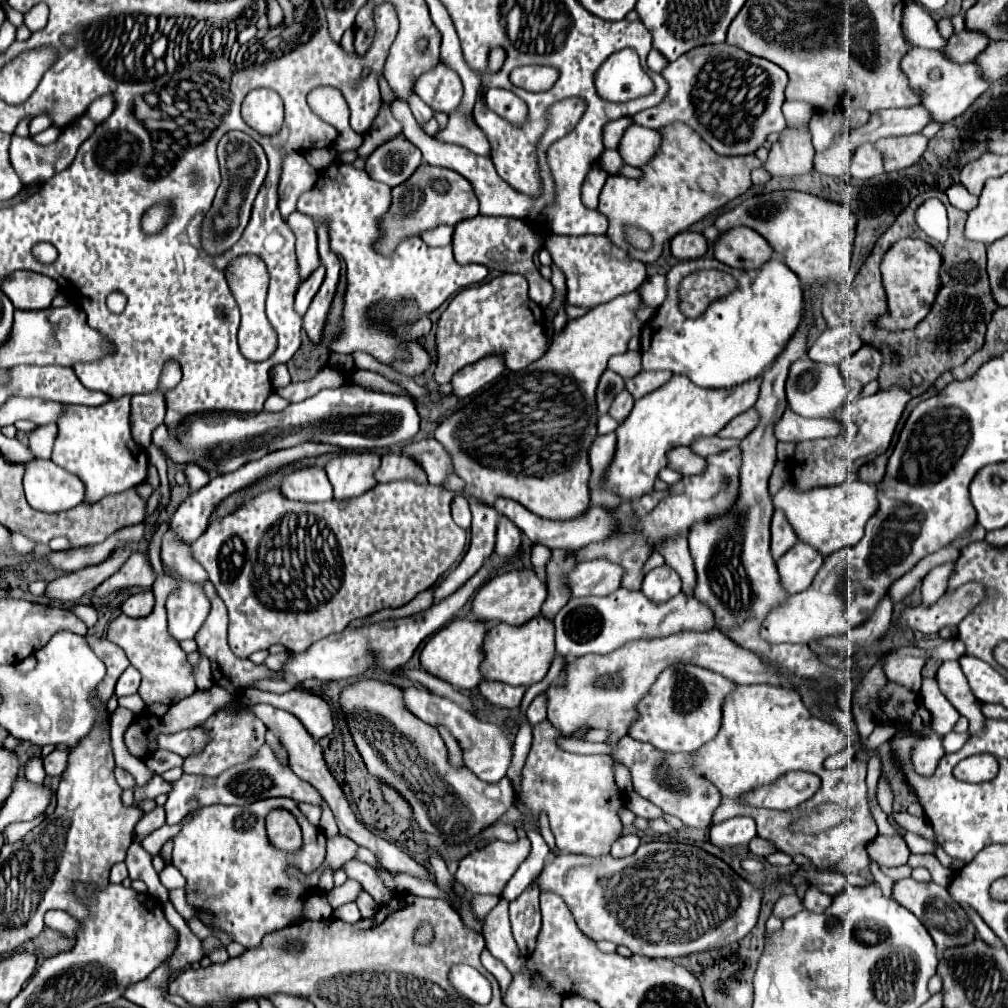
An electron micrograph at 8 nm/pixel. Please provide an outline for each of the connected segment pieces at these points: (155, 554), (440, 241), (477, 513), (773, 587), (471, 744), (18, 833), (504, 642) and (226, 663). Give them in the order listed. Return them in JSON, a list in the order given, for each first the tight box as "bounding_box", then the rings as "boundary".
[{"bounding_box":[149,520,169,575],"boundary":[[[169,520],[159,526],[149,545],[149,559],[151,559],[151,565],[153,565],[153,569],[155,569],[155,573],[157,573],[157,575],[163,575],[163,567],[161,567],[160,558],[161,541],[168,528]]]},{"bounding_box":[421,225,453,247],"boundary":[[[439,225],[431,231],[425,231],[421,235],[421,239],[431,245],[431,247],[443,247],[443,245],[449,245],[451,243],[451,237],[453,237],[453,227],[447,227],[447,225]]]},{"bounding_box":[435,497,499,603],"boundary":[[[469,497],[469,509],[473,513],[469,549],[467,549],[463,561],[457,565],[457,569],[453,573],[449,573],[447,579],[443,579],[437,585],[435,603],[441,601],[443,597],[451,595],[453,591],[457,591],[469,577],[473,577],[481,569],[481,565],[495,551],[495,533],[497,533],[499,513],[495,513],[495,509],[489,505],[481,505],[481,501],[475,501],[473,497]]]},{"bounding_box":[689,315,847,683],"boundary":[[[803,315],[803,325],[799,325],[799,333],[787,341],[787,349],[783,355],[775,359],[775,365],[763,373],[763,385],[759,399],[755,403],[755,411],[759,413],[759,425],[747,435],[747,439],[741,441],[741,467],[739,467],[739,501],[737,509],[731,509],[727,517],[719,517],[719,521],[699,521],[695,529],[691,529],[689,535],[689,551],[695,563],[697,573],[697,585],[695,585],[695,597],[707,603],[715,619],[721,627],[721,631],[739,643],[741,647],[759,653],[765,661],[773,663],[781,671],[791,671],[801,677],[823,677],[833,675],[839,683],[847,681],[847,671],[831,671],[819,659],[811,653],[807,645],[769,645],[759,637],[759,625],[767,617],[769,609],[781,605],[787,599],[787,593],[783,591],[777,575],[777,565],[769,551],[769,525],[773,515],[773,501],[767,489],[769,475],[775,465],[775,435],[773,427],[781,419],[783,411],[787,409],[787,397],[785,397],[785,379],[789,373],[789,365],[807,353],[807,339],[811,331],[811,315]]]},{"bounding_box":[405,687,511,783],"boundary":[[[409,687],[405,691],[405,705],[425,723],[447,725],[447,729],[451,729],[451,735],[455,737],[455,741],[459,741],[465,765],[479,779],[483,779],[487,783],[497,783],[501,777],[505,777],[509,761],[511,761],[511,743],[505,737],[505,731],[507,731],[505,727],[493,725],[487,721],[479,721],[477,717],[469,715],[465,709],[461,709],[451,699],[445,699],[439,695],[429,695],[429,691],[421,689],[421,687]]]},{"bounding_box":[3,815,43,843],"boundary":[[[43,815],[41,817],[37,817],[37,819],[33,819],[33,821],[29,821],[29,823],[11,823],[5,831],[3,831],[3,835],[5,835],[5,841],[7,843],[15,843],[15,841],[19,841],[27,831],[31,831],[35,825],[39,825],[43,821]]]},{"bounding_box":[481,615,555,687],"boundary":[[[537,615],[531,621],[511,627],[507,623],[497,623],[487,629],[485,641],[483,641],[483,653],[485,659],[481,663],[481,675],[487,681],[501,681],[511,685],[523,685],[531,687],[533,683],[539,683],[551,665],[551,659],[555,655],[555,627],[549,619]]]},{"bounding_box":[195,581,279,693],"boundary":[[[207,581],[207,585],[203,585],[203,593],[207,593],[207,599],[211,601],[211,613],[207,615],[207,621],[203,623],[203,629],[199,629],[199,633],[195,635],[195,641],[199,645],[199,653],[207,655],[211,661],[211,671],[215,677],[215,683],[223,689],[227,689],[229,693],[237,693],[241,689],[249,689],[253,685],[253,681],[257,679],[279,679],[279,671],[271,671],[265,665],[255,665],[249,659],[239,659],[233,655],[233,651],[227,645],[227,609],[223,605],[223,601],[217,597],[217,591],[213,589],[213,585]]]}]

